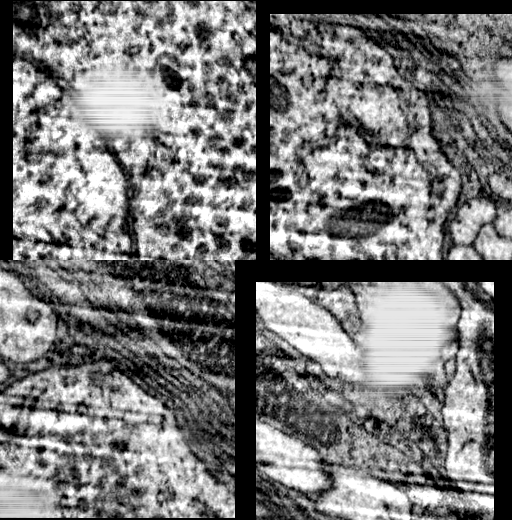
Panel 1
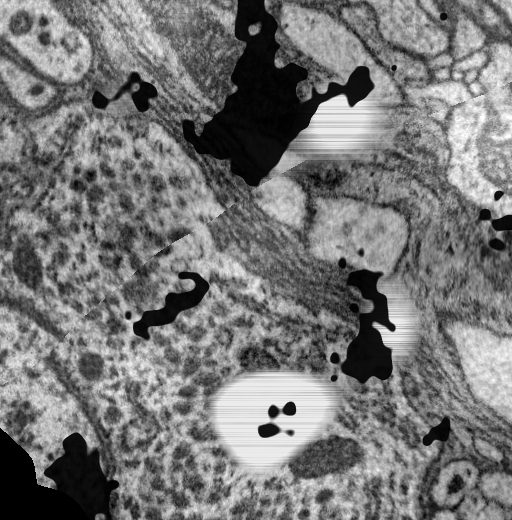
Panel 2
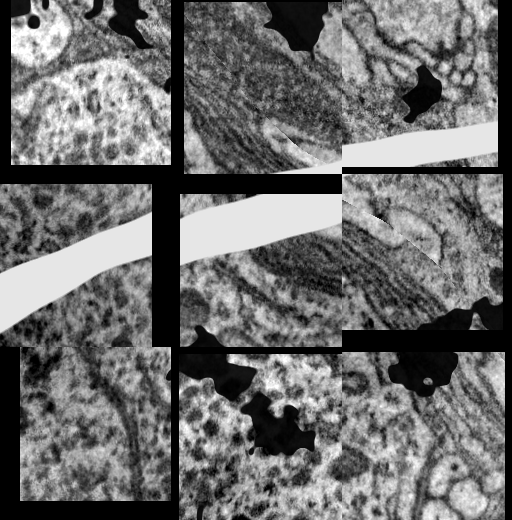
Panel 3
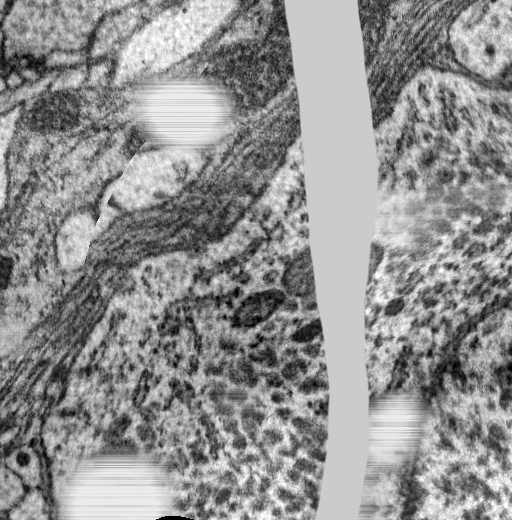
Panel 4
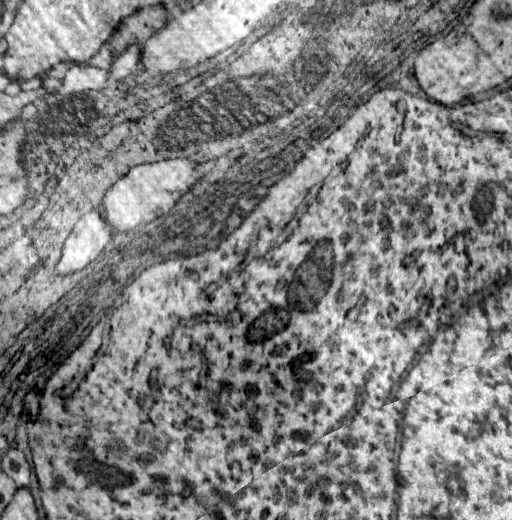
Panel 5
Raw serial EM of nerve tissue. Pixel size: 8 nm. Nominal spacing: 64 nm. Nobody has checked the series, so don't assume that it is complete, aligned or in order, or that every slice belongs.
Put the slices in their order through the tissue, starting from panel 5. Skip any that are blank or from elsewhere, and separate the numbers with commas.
5, 4, 3, 1, 2

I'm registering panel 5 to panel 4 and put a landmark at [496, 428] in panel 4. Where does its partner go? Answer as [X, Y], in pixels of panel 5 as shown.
[481, 420]

